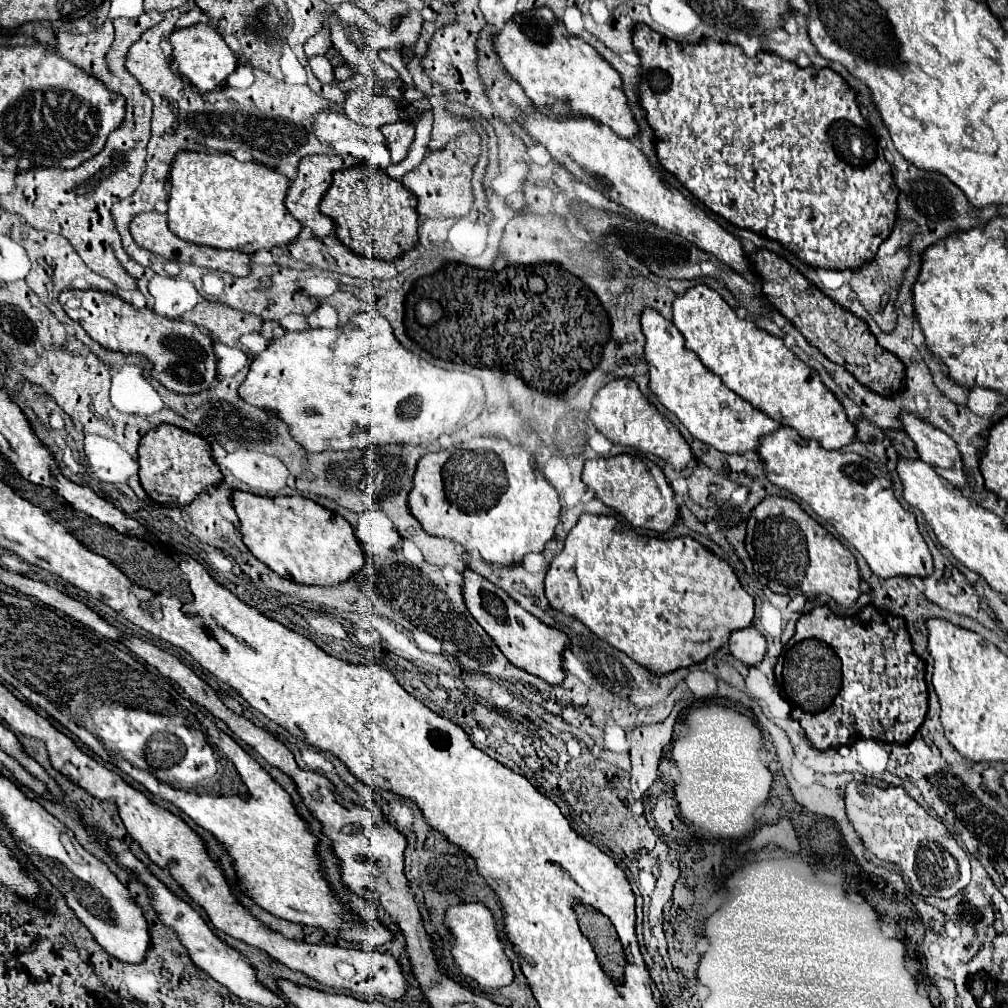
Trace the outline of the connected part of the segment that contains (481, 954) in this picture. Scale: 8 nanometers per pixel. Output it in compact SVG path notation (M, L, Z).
M471 902L471 904L449 906L449 910L445 910L443 926L453 936L451 956L453 956L455 964L457 964L457 970L461 974L477 980L479 986L483 986L483 988L501 988L501 986L507 986L507 984L513 982L511 962L505 956L503 948L501 948L501 942L497 938L495 920L483 904Z

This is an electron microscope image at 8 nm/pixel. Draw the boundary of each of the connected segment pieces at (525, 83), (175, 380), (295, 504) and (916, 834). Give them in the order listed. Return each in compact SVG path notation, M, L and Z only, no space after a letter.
M549 8L515 14L495 34L493 48L507 74L521 84L531 102L551 116L585 114L609 126L621 138L637 134L637 122L627 106L619 74L581 38L571 36Z
M63 290L59 302L81 322L85 332L103 348L121 354L141 354L151 362L151 376L167 390L177 394L195 394L211 386L217 374L213 340L205 336L195 324L169 320L155 314L151 308L135 310L119 296L101 290Z
M233 492L233 506L241 520L245 546L281 578L305 586L337 586L357 576L367 560L351 524L301 496L261 498L249 492Z
M849 782L845 788L845 810L863 846L879 860L897 864L909 886L919 896L949 898L961 892L971 880L969 856L949 834L949 830L927 814L903 786L875 786L869 782Z

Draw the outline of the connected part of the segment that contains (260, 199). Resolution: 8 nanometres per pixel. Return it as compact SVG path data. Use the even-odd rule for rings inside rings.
M181 152L177 154L175 162L173 162L173 168L171 168L171 194L169 194L169 230L173 234L177 234L181 240L187 240L187 242L193 242L193 244L199 244L199 246L211 246L211 248L217 248L217 250L237 250L237 252L243 252L243 254L255 254L259 250L271 250L275 246L283 248L285 244L289 244L293 238L299 236L301 232L301 224L287 212L283 200L285 200L285 192L289 188L289 180L285 176L281 176L277 170L271 170L271 168L265 168L261 164L255 164L255 162L239 162L235 158L231 158L229 154L203 154L203 152Z

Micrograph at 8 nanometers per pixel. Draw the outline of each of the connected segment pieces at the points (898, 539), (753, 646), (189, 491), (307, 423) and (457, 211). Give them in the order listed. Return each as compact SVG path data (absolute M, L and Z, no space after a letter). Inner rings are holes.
M781 426L769 436L763 436L757 454L767 480L809 504L819 518L857 548L875 576L925 578L933 574L933 558L917 530L915 514L897 502L889 476L883 476L875 462L853 452L823 450L815 440L805 442L789 426Z
M749 626L743 630L735 630L731 634L729 650L745 666L757 666L757 664L761 664L765 652L767 652L767 644L765 644L763 634L755 626Z
M159 426L147 432L139 444L139 478L147 496L163 506L189 506L209 486L221 484L223 476L211 458L211 446L207 440L179 430L175 426Z
M365 310L361 314L355 314L345 326L337 328L337 330L327 330L327 328L319 328L319 330L303 330L303 332L285 332L283 336L275 338L269 342L269 346L255 356L249 374L245 378L245 382L239 386L239 396L253 406L259 406L271 414L279 414L281 420L287 422L289 432L293 436L293 440L307 452L323 452L323 450L365 450L369 446L385 446L385 444L417 444L417 446L429 446L433 444L439 436L443 434L455 434L459 428L463 428L467 422L475 420L481 410L483 410L483 402L485 402L485 392L481 386L481 380L465 374L465 372L455 372L455 370L443 370L437 368L433 364L429 364L427 360L419 358L417 354L409 352L407 348L403 348L397 338L393 336L391 324L377 312L377 310Z
M467 132L447 144L441 152L429 152L423 162L407 172L401 178L401 184L417 196L417 212L421 220L427 218L461 218L471 210L473 192L471 192L471 170L481 154L479 136Z

